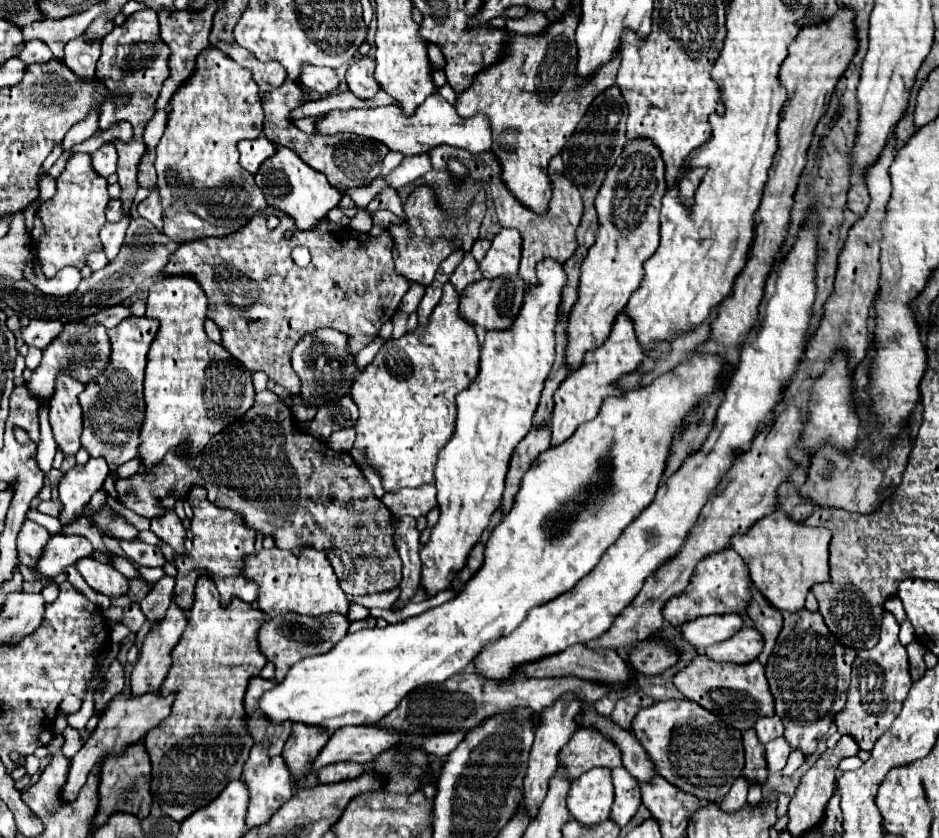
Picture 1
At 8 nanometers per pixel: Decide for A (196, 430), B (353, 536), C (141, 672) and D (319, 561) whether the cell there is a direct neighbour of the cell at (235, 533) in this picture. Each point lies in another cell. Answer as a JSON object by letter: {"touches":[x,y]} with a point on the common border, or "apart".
{"A":"apart","B":{"touches":[242,520]},"C":{"touches":[179,605]},"D":{"touches":[250,578]}}

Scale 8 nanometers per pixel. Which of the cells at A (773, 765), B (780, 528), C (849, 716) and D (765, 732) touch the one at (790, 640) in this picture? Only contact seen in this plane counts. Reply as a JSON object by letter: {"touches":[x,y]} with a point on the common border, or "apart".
{"A":{"touches":[787,742]},"B":{"touches":[793,612]},"C":{"touches":[847,687]},"D":{"touches":[781,722]}}

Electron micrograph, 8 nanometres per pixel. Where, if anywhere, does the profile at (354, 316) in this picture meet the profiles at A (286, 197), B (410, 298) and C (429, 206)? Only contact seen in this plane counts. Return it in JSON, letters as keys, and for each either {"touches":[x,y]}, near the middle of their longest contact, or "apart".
{"A":{"touches":[293,221]},"B":{"touches":[402,296]},"C":{"touches":[393,267]}}

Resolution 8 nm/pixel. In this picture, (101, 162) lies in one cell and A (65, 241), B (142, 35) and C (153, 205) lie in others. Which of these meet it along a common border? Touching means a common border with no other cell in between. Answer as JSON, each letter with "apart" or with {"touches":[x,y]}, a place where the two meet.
{"A":{"touches":[94,170]},"B":{"touches":[117,154]},"C":"apart"}

